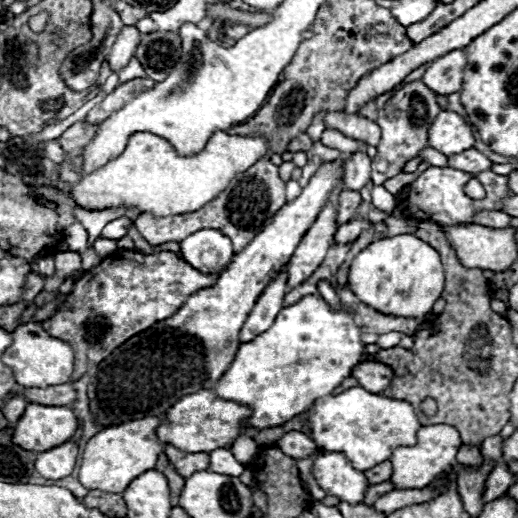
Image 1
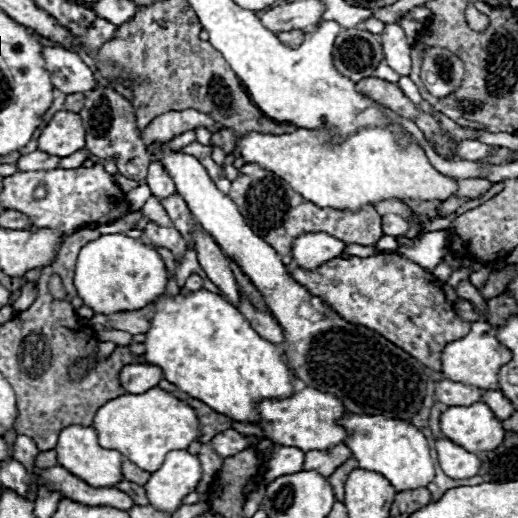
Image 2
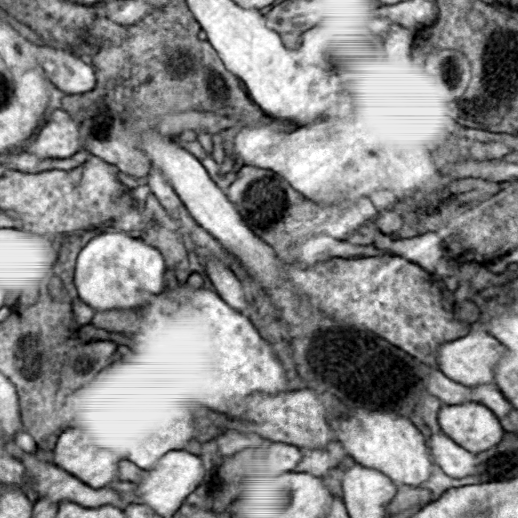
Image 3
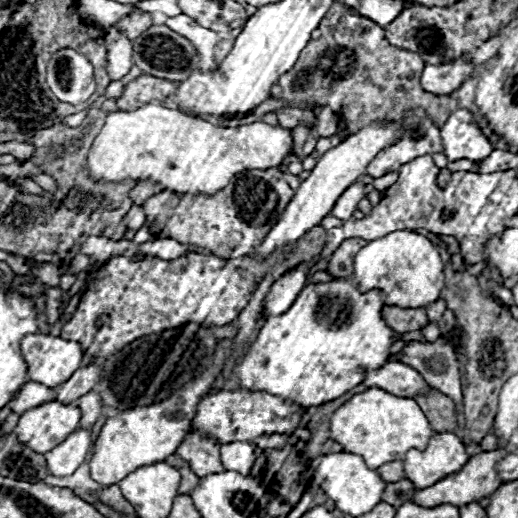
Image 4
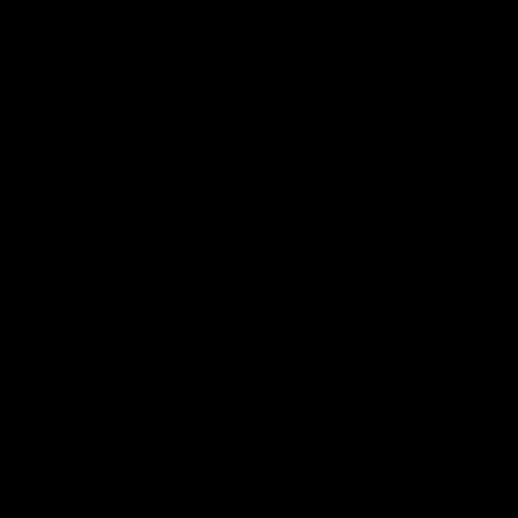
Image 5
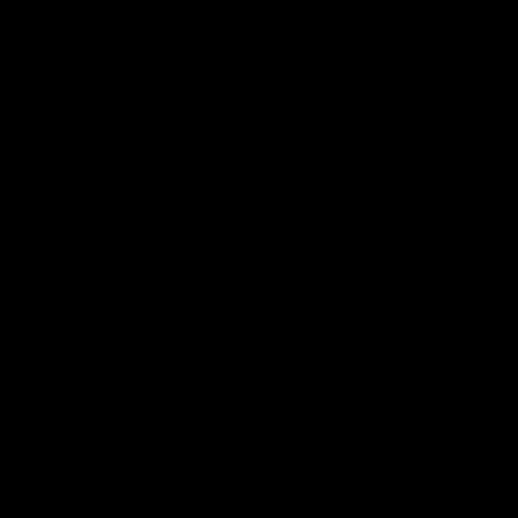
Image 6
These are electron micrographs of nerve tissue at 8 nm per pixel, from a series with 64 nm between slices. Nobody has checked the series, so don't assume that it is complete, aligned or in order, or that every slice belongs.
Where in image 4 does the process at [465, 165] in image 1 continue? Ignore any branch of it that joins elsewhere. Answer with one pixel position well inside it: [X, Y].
[498, 161]

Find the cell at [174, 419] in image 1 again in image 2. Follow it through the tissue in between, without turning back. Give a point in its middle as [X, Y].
[310, 420]

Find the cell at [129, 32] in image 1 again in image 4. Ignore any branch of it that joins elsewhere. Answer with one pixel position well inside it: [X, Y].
[119, 60]

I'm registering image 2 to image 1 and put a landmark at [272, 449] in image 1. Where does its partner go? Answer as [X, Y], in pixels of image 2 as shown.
[245, 449]

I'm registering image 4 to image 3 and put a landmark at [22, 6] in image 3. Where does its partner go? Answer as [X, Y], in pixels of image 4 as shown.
[495, 6]

